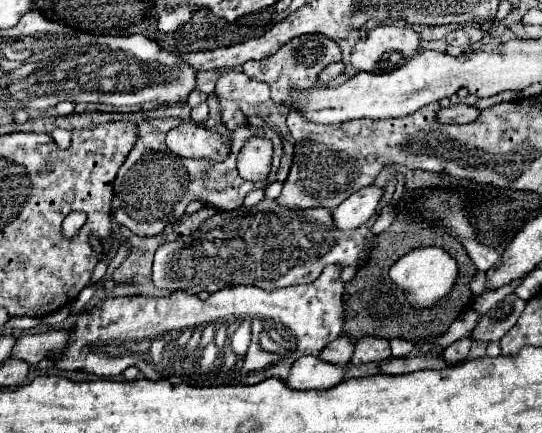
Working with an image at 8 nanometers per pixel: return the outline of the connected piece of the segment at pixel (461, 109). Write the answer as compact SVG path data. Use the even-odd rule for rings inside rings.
M452 103L450 107L438 109L438 121L446 121L446 123L470 123L478 115L480 115L478 109L464 103Z

